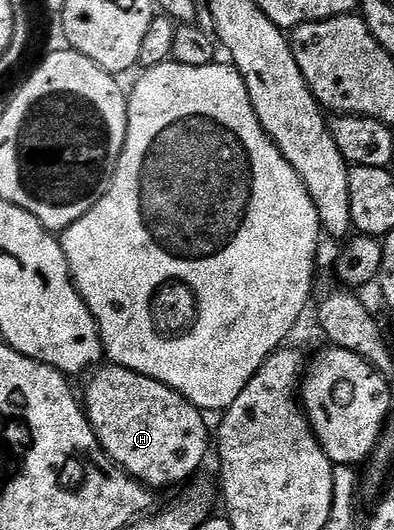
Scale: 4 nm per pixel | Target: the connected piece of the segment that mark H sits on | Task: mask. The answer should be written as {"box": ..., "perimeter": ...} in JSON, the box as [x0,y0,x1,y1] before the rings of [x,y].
{"box":[82,364,210,491],"perimeter":[[[97,364],[87,377],[84,397],[82,393],[82,408],[88,415],[88,422],[92,424],[98,443],[115,465],[120,466],[141,485],[147,485],[156,491],[162,485],[174,485],[199,471],[208,449],[210,453],[210,429],[208,433],[208,425],[204,422],[205,414],[201,410],[195,409],[187,399],[178,395],[178,391],[121,365]]]}

